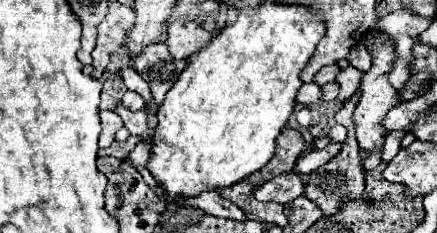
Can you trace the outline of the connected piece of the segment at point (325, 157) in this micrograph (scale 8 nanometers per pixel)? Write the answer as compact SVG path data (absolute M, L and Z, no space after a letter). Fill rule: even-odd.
M331 142L331 146L327 146L327 148L323 148L323 150L313 150L313 152L305 154L305 156L297 162L295 172L299 172L299 174L311 174L311 172L315 172L317 168L321 168L323 164L327 164L331 158L335 158L335 154L339 154L339 150L341 150L341 144L335 142Z

